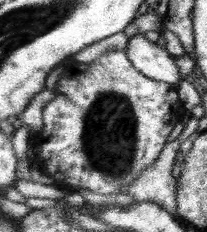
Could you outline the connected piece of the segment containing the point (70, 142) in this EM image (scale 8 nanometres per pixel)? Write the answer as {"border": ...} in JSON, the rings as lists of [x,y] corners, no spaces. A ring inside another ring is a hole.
{"border":[[[110,49],[106,51],[101,57],[94,59],[91,64],[80,63],[77,67],[77,73],[83,75],[83,77],[89,77],[89,79],[59,79],[59,89],[54,89],[55,96],[53,100],[43,109],[42,120],[44,127],[42,128],[40,137],[37,137],[35,164],[40,166],[47,175],[51,175],[54,179],[54,185],[63,187],[63,190],[70,191],[68,187],[76,189],[76,187],[82,187],[95,193],[102,193],[102,195],[110,195],[122,191],[122,187],[133,183],[142,171],[145,171],[148,167],[154,164],[154,161],[161,155],[161,151],[165,146],[169,134],[173,131],[173,128],[179,123],[184,116],[185,109],[181,105],[181,101],[178,97],[177,84],[169,85],[167,83],[157,82],[156,80],[149,79],[145,75],[141,74],[137,69],[129,62],[128,55],[124,49]]]}

